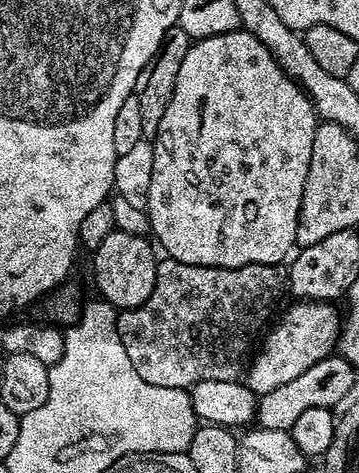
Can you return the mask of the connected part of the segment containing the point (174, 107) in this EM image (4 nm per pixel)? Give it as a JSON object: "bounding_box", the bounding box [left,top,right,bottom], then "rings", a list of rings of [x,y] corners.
{"bounding_box":[147,28,319,266],"rings":[[[238,28],[219,36],[196,39],[190,45],[187,56],[183,56],[183,65],[180,66],[179,76],[175,80],[175,92],[171,92],[171,104],[167,104],[167,112],[163,112],[163,121],[159,124],[157,135],[151,139],[155,152],[155,168],[151,168],[151,192],[147,213],[155,242],[157,237],[156,245],[161,245],[168,257],[196,266],[284,263],[290,257],[297,241],[299,208],[303,200],[307,168],[311,164],[311,144],[315,144],[318,125],[319,115],[309,95],[281,69],[269,49],[255,36],[251,36],[243,28]]]}

